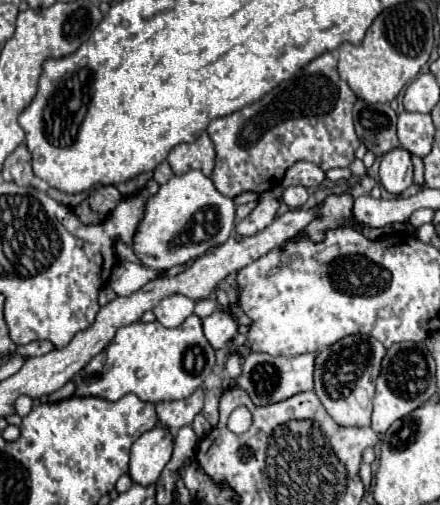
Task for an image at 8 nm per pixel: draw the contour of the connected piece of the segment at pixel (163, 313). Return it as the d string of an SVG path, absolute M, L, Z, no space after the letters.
M175 294L169 298L163 298L155 308L153 314L157 318L157 322L161 322L165 328L177 328L179 324L185 322L187 316L193 314L195 302L189 300L187 296Z

